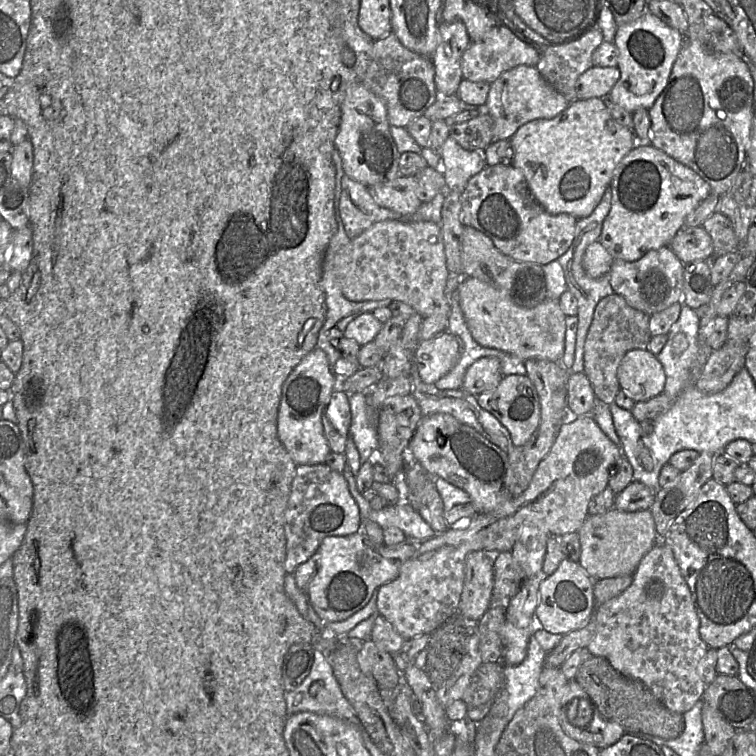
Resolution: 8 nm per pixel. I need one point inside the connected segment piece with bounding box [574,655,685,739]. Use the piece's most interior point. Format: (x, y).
(628, 702)

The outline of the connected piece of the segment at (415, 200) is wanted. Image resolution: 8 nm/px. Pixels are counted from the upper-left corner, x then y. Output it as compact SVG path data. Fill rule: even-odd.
M399 176L394 180L368 187L368 190L381 206L400 214L412 214L423 203L416 194L417 177Z

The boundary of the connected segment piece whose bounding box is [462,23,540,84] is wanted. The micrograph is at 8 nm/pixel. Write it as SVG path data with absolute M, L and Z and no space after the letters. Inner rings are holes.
M500 23L485 33L480 40L470 42L462 55L462 76L472 82L484 81L491 84L502 73L519 65L536 66L539 59L538 51Z

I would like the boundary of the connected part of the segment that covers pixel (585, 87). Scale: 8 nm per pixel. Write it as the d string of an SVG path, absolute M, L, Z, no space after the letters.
M593 66L583 72L576 82L576 95L578 99L592 97L608 97L611 89L619 80L618 67Z

